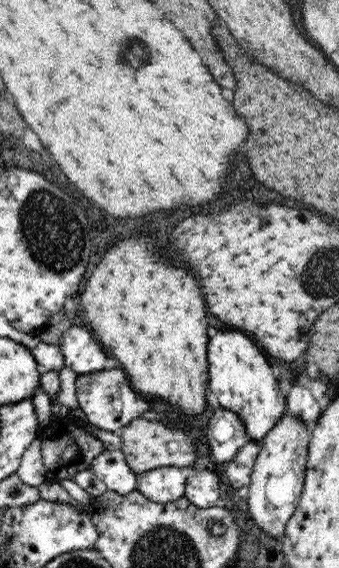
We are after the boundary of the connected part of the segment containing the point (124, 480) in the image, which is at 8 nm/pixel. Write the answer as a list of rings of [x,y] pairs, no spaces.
[[[121,449],[101,452],[92,460],[90,469],[113,492],[125,496],[137,489],[137,475],[125,462]]]

